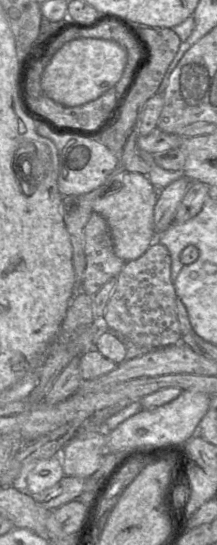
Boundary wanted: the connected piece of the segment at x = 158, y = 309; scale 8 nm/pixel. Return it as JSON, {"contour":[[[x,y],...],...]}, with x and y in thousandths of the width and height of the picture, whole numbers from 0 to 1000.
{"contour":[[[710,444],[645,473],[576,483],[535,510],[465,593],[502,607],[562,613],[636,635],[700,640],[774,637],[834,628],[811,547],[783,464],[756,450]]]}

